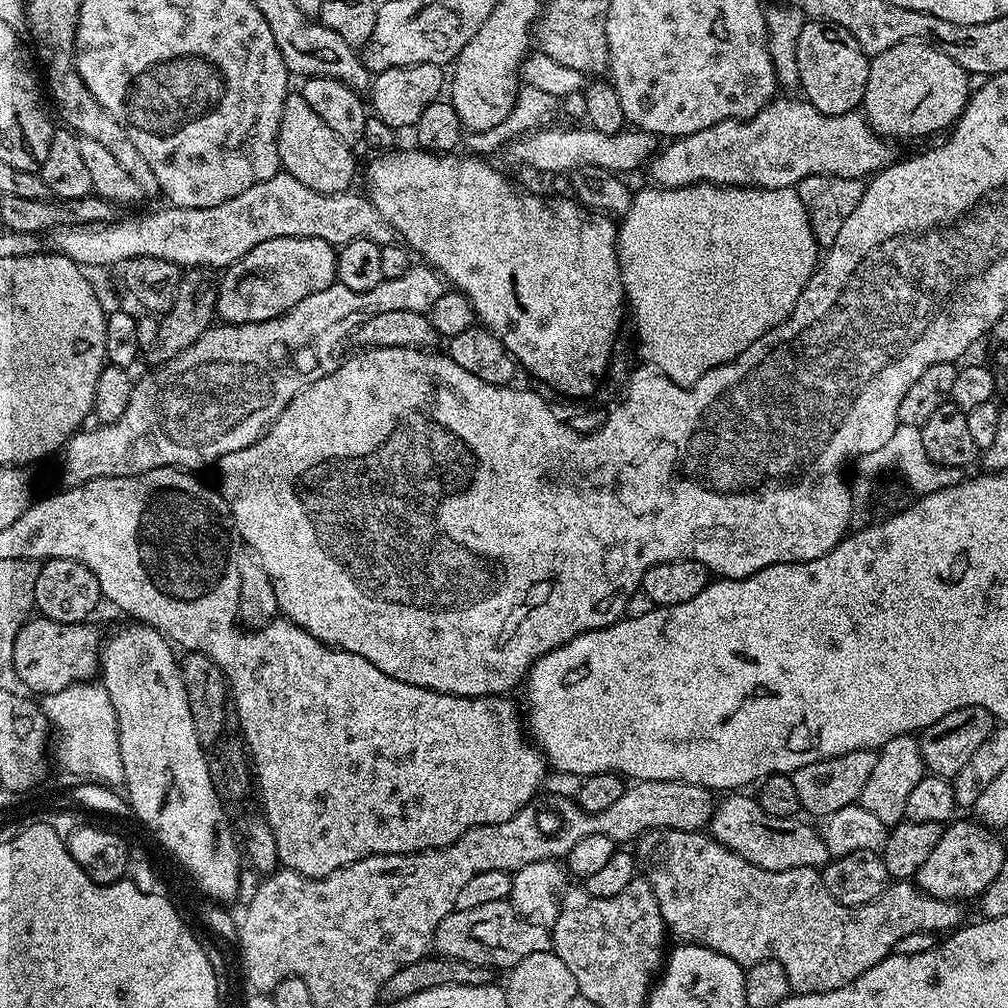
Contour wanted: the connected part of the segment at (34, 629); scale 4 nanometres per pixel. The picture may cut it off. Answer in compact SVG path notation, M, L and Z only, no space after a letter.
M37 615L24 623L14 638L11 671L29 688L27 691L47 694L64 690L77 682L88 682L97 675L102 651L102 635L92 622L63 624Z

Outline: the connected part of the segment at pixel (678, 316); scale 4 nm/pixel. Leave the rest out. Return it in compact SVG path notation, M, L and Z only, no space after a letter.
M706 183L691 184L681 188L647 187L633 195L630 210L618 224L616 253L624 287L624 298L630 309L630 320L636 323L634 340L637 345L640 343L643 359L653 364L662 374L666 374L666 378L670 378L674 383L691 386L698 382L698 378L702 378L702 374L736 360L738 354L742 354L742 350L758 342L762 334L774 330L774 326L781 324L796 309L798 294L802 294L806 282L816 270L818 245L806 210L802 206L802 198L795 188L750 188Z

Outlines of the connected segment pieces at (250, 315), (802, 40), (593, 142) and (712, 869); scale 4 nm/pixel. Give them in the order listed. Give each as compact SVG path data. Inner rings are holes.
M307 236L306 238L270 238L270 242L258 242L254 250L250 250L242 258L223 269L218 280L216 293L216 311L219 319L225 324L249 324L250 322L266 322L270 318L278 318L289 312L302 298L310 298L310 294L318 294L318 290L326 290L337 283L336 253L337 245L326 242L322 238Z
M808 20L798 34L798 78L803 99L827 116L857 111L864 102L869 59L850 30L842 30L834 22Z
M590 126L570 130L558 127L541 127L527 138L513 139L510 144L513 158L540 172L572 172L575 168L577 171L586 166L602 166L611 172L625 174L635 168L643 169L658 151L657 137L651 132L625 130L607 136Z
M652 828L639 837L640 844L639 859L648 867L646 878L652 884L652 893L658 902L658 910L662 914L667 931L672 932L681 941L690 944L703 944L705 948L713 948L718 954L726 954L726 958L730 958L734 962L738 962L742 966L749 964L757 964L763 960L777 960L779 964L786 970L786 978L790 982L792 992L796 994L818 994L819 992L829 992L830 990L838 990L847 984L853 984L862 974L866 974L866 970L870 970L874 966L878 966L878 962L882 962L887 956L893 955L894 949L898 946L898 942L902 938L906 938L910 934L918 934L919 932L930 932L933 934L948 934L953 930L961 927L965 923L966 917L959 903L955 900L939 900L933 896L928 896L923 890L917 888L912 882L892 882L878 899L869 904L863 904L857 908L850 906L842 906L842 902L838 902L832 895L830 890L826 890L826 882L823 875L815 868L795 868L794 870L782 870L781 872L771 872L770 870L762 870L758 866L754 866L750 862L746 862L746 858L742 858L738 854L730 852L726 846L722 846L707 831L687 832L686 830L670 830L669 828Z

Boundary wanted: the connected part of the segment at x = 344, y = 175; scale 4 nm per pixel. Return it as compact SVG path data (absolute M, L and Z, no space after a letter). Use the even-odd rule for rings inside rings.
M290 94L286 98L286 106L282 110L282 122L278 126L278 158L280 167L285 172L289 172L302 186L310 186L318 194L338 194L339 192L349 191L353 187L352 179L357 179L358 168L356 172L356 160L352 157L353 149L322 118L318 118L318 113L310 110L303 94Z

